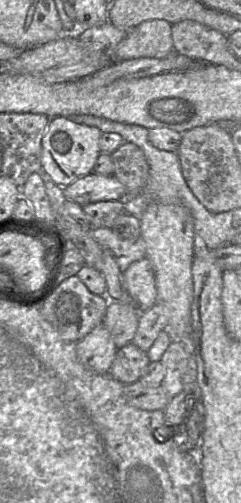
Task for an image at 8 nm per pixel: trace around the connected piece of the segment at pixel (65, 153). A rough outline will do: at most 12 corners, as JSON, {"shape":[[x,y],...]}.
{"shape":[[51,117],[42,170],[61,187],[92,173],[98,128]]}

